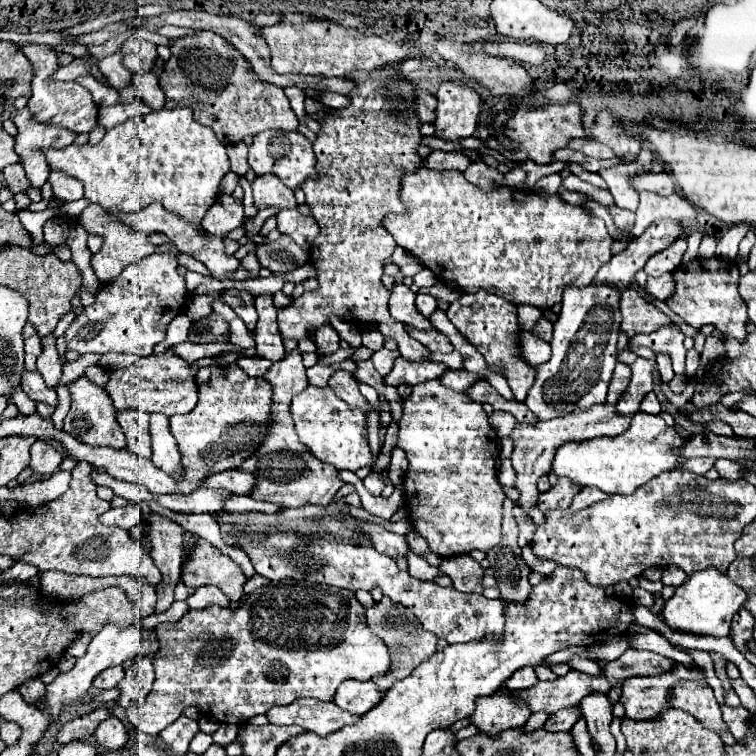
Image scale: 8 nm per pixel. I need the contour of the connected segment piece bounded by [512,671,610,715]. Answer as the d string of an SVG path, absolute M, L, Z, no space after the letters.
M568 671L568 675L558 677L556 681L540 681L530 689L512 691L512 697L518 697L526 703L530 713L556 713L564 707L574 707L580 699L592 691L608 693L610 683L604 675L590 677L580 671Z

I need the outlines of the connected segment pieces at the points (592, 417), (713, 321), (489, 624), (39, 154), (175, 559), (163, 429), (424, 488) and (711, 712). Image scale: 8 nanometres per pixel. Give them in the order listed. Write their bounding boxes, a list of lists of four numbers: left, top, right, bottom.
[[510,405,630,515],[666,257,748,343],[238,531,504,643],[14,109,76,189],[150,515,182,611],[150,413,182,481],[398,379,506,557],[672,683,730,735]]

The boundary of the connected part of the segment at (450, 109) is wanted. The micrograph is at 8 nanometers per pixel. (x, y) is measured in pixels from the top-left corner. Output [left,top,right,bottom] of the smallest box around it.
[436,81,480,143]

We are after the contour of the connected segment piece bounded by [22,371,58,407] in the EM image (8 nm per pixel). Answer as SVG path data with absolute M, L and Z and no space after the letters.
M26 371L22 375L22 389L36 403L46 403L46 405L58 407L58 395L56 395L56 391L54 389L46 389L44 379L38 375L38 371L34 371L34 373Z

